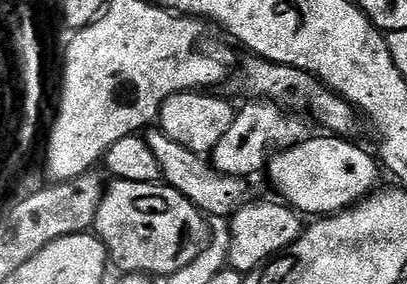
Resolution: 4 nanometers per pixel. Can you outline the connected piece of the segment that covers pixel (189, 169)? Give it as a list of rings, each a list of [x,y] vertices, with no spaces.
[[[149,127],[143,133],[143,137],[158,161],[163,183],[178,190],[178,194],[185,196],[198,211],[204,213],[205,217],[231,217],[232,213],[249,199],[248,188],[244,185],[247,183],[241,177],[222,174],[212,167],[201,153],[186,150],[186,146],[178,146],[178,142],[161,132],[159,127]]]

